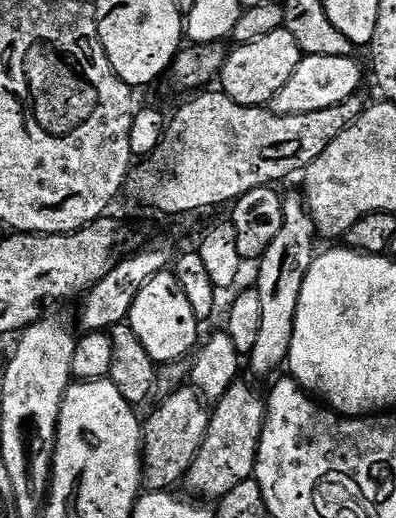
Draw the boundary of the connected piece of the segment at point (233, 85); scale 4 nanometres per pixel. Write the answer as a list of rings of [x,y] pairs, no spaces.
[[[287,30],[267,33],[267,37],[259,37],[259,41],[242,43],[234,46],[225,57],[219,76],[220,90],[224,91],[231,101],[248,107],[263,107],[272,104],[275,93],[295,77],[295,69],[299,69],[303,58],[299,49],[299,41],[291,37]]]

